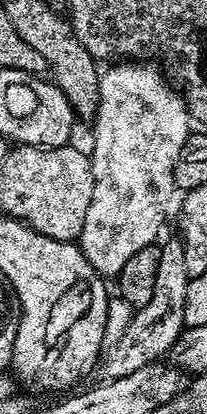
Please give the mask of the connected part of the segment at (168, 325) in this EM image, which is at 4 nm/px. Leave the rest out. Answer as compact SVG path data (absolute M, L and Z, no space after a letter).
M173 238L169 245L162 247L162 258L158 264L158 276L151 302L147 306L136 309L126 332L120 341L112 345L111 353L104 359L105 372L110 381L135 374L139 370L149 368L160 356L168 357L176 346L181 333L186 329L185 303L191 277L185 269L185 249L180 239Z

